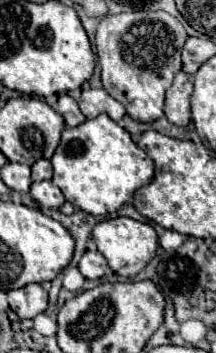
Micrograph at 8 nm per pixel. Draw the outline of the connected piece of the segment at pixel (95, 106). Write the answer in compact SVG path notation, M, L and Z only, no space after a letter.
M83 89L79 109L85 117L97 117L99 113L107 113L113 121L121 121L125 115L125 107L113 99L105 89Z

